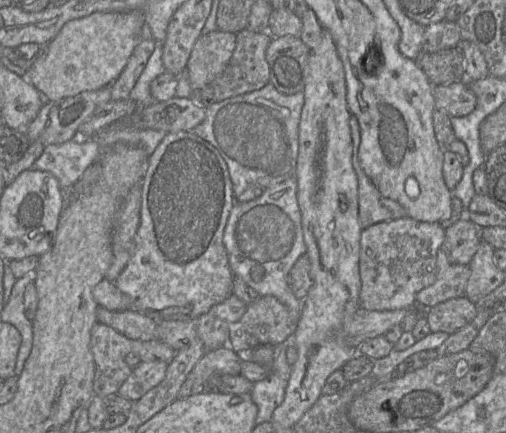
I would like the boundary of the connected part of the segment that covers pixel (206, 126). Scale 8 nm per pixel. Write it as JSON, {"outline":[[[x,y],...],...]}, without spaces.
{"outline":[[[269,82],[259,90],[215,102],[206,108],[205,119],[192,132],[213,145],[225,160],[235,200],[250,187],[266,189],[295,177],[299,150],[299,123],[303,106],[303,92],[285,95]]]}

